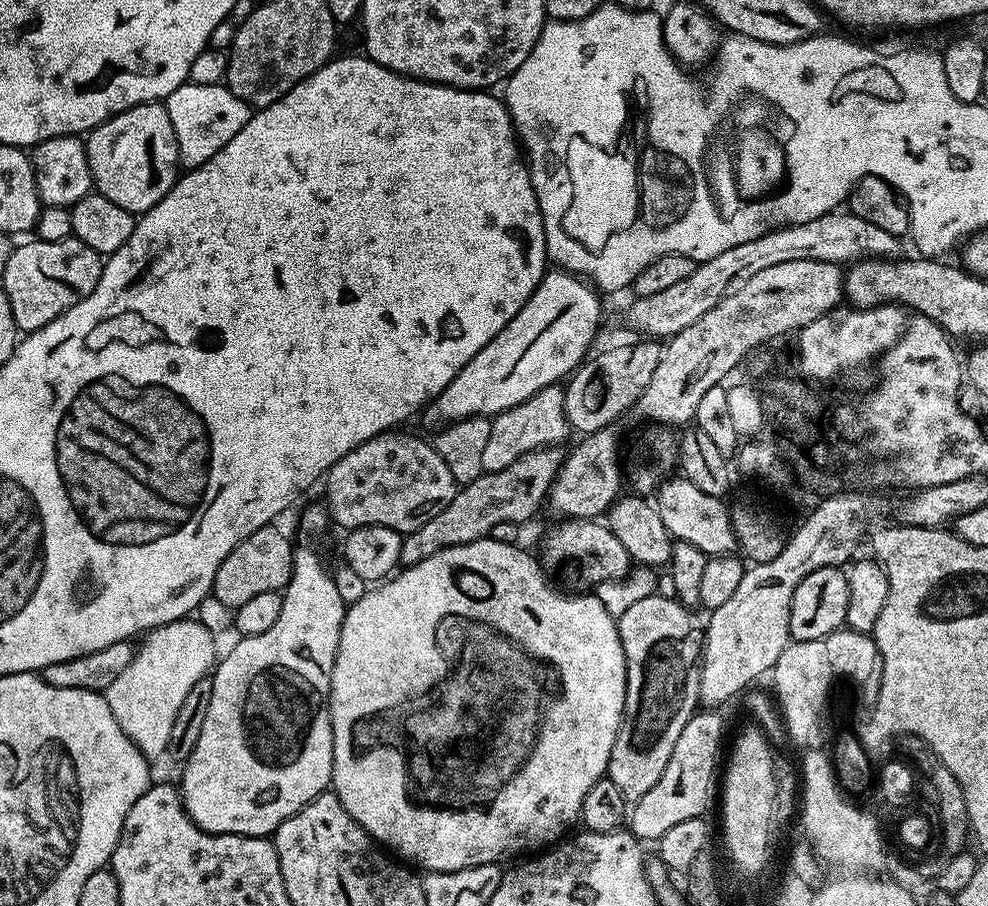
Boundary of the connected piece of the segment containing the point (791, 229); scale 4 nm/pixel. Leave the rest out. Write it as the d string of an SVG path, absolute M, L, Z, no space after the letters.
M851 210L827 212L801 224L785 224L770 232L763 232L750 242L742 242L730 250L722 250L718 258L697 263L690 278L675 286L669 286L667 290L661 290L659 294L633 299L633 304L628 308L628 324L634 331L640 332L636 334L643 334L648 338L671 338L686 330L686 326L698 322L698 318L702 318L706 310L710 310L736 285L754 278L754 274L767 270L769 266L803 260L844 266L860 257L896 258L901 255L900 244L901 237L881 230L879 226L874 226L874 222L866 222L866 218L858 218L858 214Z

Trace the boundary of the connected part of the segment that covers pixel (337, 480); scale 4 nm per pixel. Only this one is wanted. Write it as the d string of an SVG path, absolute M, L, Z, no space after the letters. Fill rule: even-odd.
M400 430L380 432L374 438L359 444L350 454L338 458L323 481L328 491L326 507L333 525L341 524L344 530L361 528L362 526L390 526L390 530L407 534L418 530L420 526L430 522L436 514L442 512L455 498L458 485L446 462L438 455L435 447L416 436L407 436Z

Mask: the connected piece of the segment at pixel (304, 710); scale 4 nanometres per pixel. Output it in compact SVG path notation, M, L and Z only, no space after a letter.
M308 544L295 545L292 554L292 577L286 587L282 589L282 611L278 613L278 618L274 622L274 626L270 626L270 630L266 630L262 634L254 634L253 636L246 636L237 639L237 644L229 650L228 653L223 653L222 659L215 665L214 671L211 673L210 679L212 681L212 693L210 694L210 706L206 709L206 722L202 722L202 734L198 734L198 742L194 746L194 750L190 754L188 760L183 761L182 768L184 773L178 779L178 787L180 790L180 799L184 801L184 809L188 811L188 816L194 823L199 826L204 832L211 832L213 834L223 834L225 836L263 836L265 838L271 837L275 833L276 827L286 818L290 818L298 810L302 810L312 801L315 796L319 796L321 792L325 791L332 783L332 763L334 762L334 738L332 737L332 719L330 718L330 706L328 699L330 698L330 682L332 681L332 671L334 670L334 658L338 654L338 638L342 630L342 622L344 621L344 613L346 605L338 594L338 586L335 584L335 578L330 568L324 565L324 560L311 548Z

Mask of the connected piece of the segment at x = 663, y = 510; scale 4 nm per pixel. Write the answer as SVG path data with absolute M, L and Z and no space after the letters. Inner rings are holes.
M680 474L665 479L659 488L660 493L654 500L661 514L662 526L666 526L673 541L690 542L690 546L698 546L698 550L702 550L709 558L726 556L737 551L732 512L724 505L725 501L721 497L698 490L694 482L684 479Z

